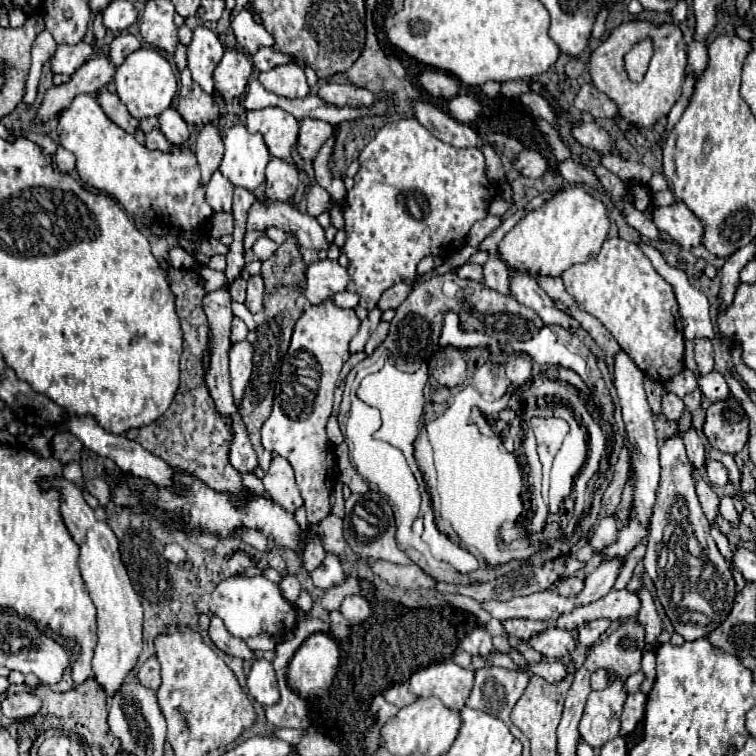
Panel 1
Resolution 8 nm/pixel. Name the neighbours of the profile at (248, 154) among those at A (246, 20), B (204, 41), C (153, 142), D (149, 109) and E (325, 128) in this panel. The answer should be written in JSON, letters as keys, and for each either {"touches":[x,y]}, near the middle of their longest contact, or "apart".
{"A":"apart","B":"apart","C":"apart","D":"apart","E":"apart"}

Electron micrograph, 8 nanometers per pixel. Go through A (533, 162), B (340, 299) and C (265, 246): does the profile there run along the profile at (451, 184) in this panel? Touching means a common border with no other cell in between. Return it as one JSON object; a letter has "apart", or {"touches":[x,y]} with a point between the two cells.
{"A":"apart","B":{"touches":[356,293]},"C":"apart"}

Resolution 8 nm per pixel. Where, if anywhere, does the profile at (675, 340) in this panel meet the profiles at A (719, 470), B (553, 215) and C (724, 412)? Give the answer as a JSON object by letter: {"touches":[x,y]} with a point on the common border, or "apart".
{"A":"apart","B":{"touches":[586,260]},"C":"apart"}

